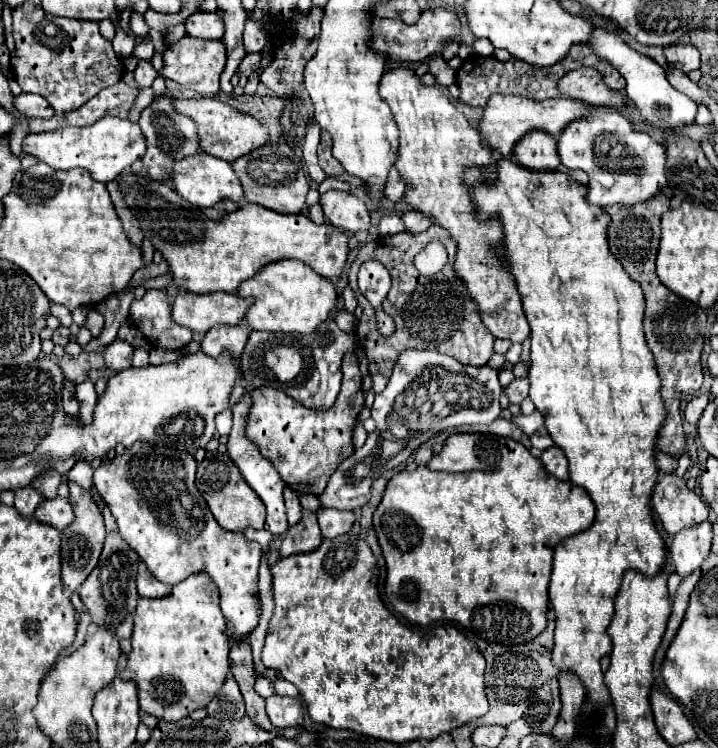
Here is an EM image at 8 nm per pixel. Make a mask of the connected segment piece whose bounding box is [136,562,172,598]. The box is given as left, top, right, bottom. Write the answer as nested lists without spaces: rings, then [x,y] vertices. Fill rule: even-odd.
[[[144,562],[138,564],[138,580],[136,580],[136,584],[138,584],[138,594],[142,598],[164,598],[172,590],[172,586],[156,580],[152,576],[152,572],[144,566]]]

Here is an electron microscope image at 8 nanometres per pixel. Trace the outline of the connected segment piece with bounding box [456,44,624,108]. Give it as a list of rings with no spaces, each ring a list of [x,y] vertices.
[[[574,44],[568,50],[568,56],[564,60],[560,60],[560,64],[552,64],[548,68],[536,68],[528,62],[522,60],[508,60],[508,62],[500,62],[494,56],[478,56],[472,54],[458,70],[456,70],[456,84],[460,88],[460,100],[468,106],[478,106],[484,108],[488,98],[492,94],[518,94],[518,96],[526,96],[526,98],[534,98],[534,100],[544,100],[544,98],[556,98],[560,96],[558,92],[558,80],[576,68],[582,66],[594,66],[596,70],[600,70],[604,74],[604,82],[616,90],[624,90],[624,78],[620,76],[620,72],[616,72],[608,62],[600,60],[586,44]]]

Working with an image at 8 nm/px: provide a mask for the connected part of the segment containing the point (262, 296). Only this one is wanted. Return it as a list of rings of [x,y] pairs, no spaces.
[[[280,260],[268,264],[268,268],[264,268],[258,276],[242,282],[236,294],[256,298],[246,314],[246,322],[252,330],[264,332],[310,334],[316,326],[328,320],[338,306],[338,292],[334,284],[298,260]]]

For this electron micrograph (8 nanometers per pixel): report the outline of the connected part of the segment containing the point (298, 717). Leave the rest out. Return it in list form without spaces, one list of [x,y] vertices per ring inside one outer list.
[[[272,694],[270,698],[266,698],[266,714],[274,726],[290,728],[302,724],[304,708],[296,698]]]

